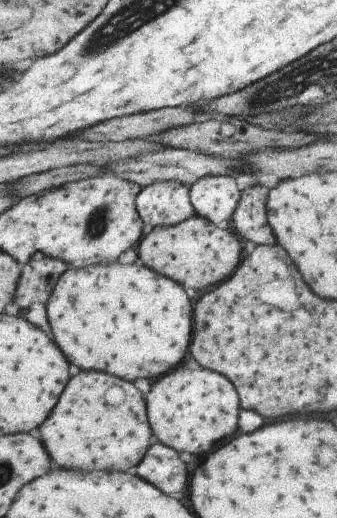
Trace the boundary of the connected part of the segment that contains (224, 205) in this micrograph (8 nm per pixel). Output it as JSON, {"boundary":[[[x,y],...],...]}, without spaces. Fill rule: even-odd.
{"boundary":[[[209,175],[190,187],[190,195],[196,214],[213,220],[215,224],[231,221],[238,210],[241,185],[234,176]]]}

